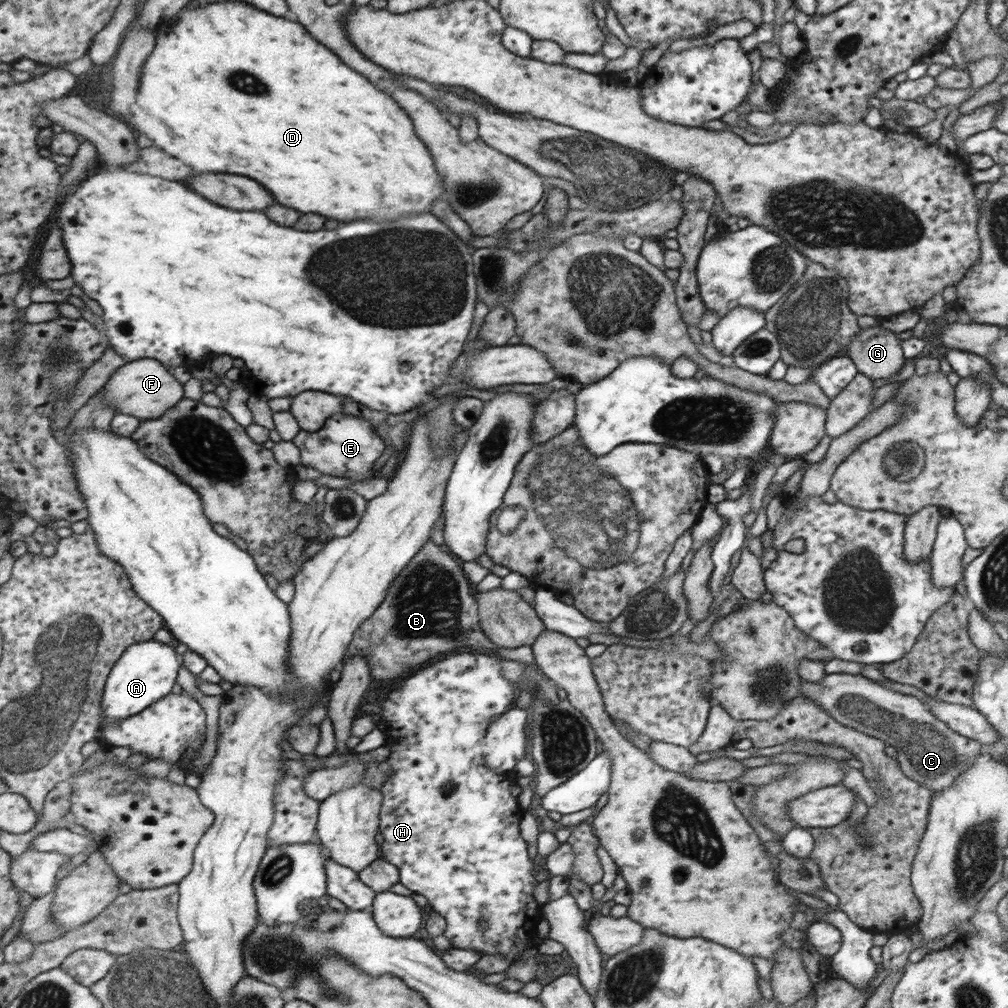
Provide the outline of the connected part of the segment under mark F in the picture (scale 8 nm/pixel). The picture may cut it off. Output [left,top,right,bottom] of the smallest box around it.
[103,358,185,420]

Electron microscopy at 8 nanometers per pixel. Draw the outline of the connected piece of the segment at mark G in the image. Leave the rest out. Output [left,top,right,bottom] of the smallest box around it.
[845,324,903,379]

